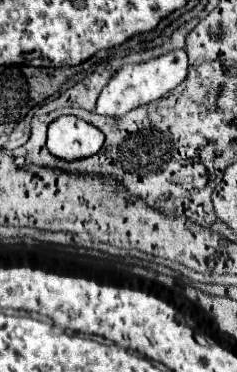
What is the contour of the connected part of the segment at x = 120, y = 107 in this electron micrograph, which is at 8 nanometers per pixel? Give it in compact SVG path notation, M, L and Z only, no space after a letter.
M173 50L165 56L153 58L149 62L141 64L127 64L123 66L111 82L103 88L95 112L101 116L123 116L143 104L149 104L153 100L159 100L167 92L171 92L175 86L179 86L187 78L187 54L185 50Z

